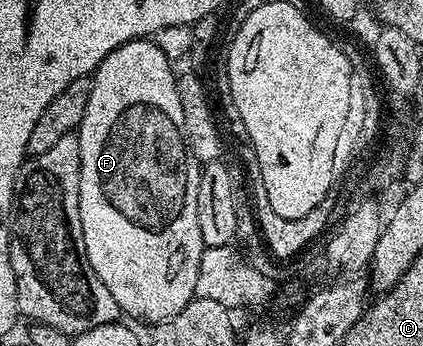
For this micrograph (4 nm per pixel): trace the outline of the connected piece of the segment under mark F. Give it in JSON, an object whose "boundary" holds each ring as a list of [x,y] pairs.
{"boundary":[[[152,38],[132,39],[130,43],[119,45],[93,72],[91,78],[91,97],[87,97],[87,113],[83,113],[81,126],[75,134],[79,141],[79,157],[81,158],[81,176],[79,177],[79,221],[83,225],[83,245],[87,253],[87,261],[91,269],[107,285],[107,293],[115,297],[117,310],[122,316],[130,315],[133,319],[142,319],[148,325],[156,325],[165,319],[175,317],[179,309],[183,309],[195,297],[195,277],[199,277],[199,261],[206,246],[203,233],[199,233],[199,177],[202,164],[189,150],[189,142],[185,139],[185,114],[183,105],[179,105],[178,76],[173,75],[174,64],[157,47]]]}

